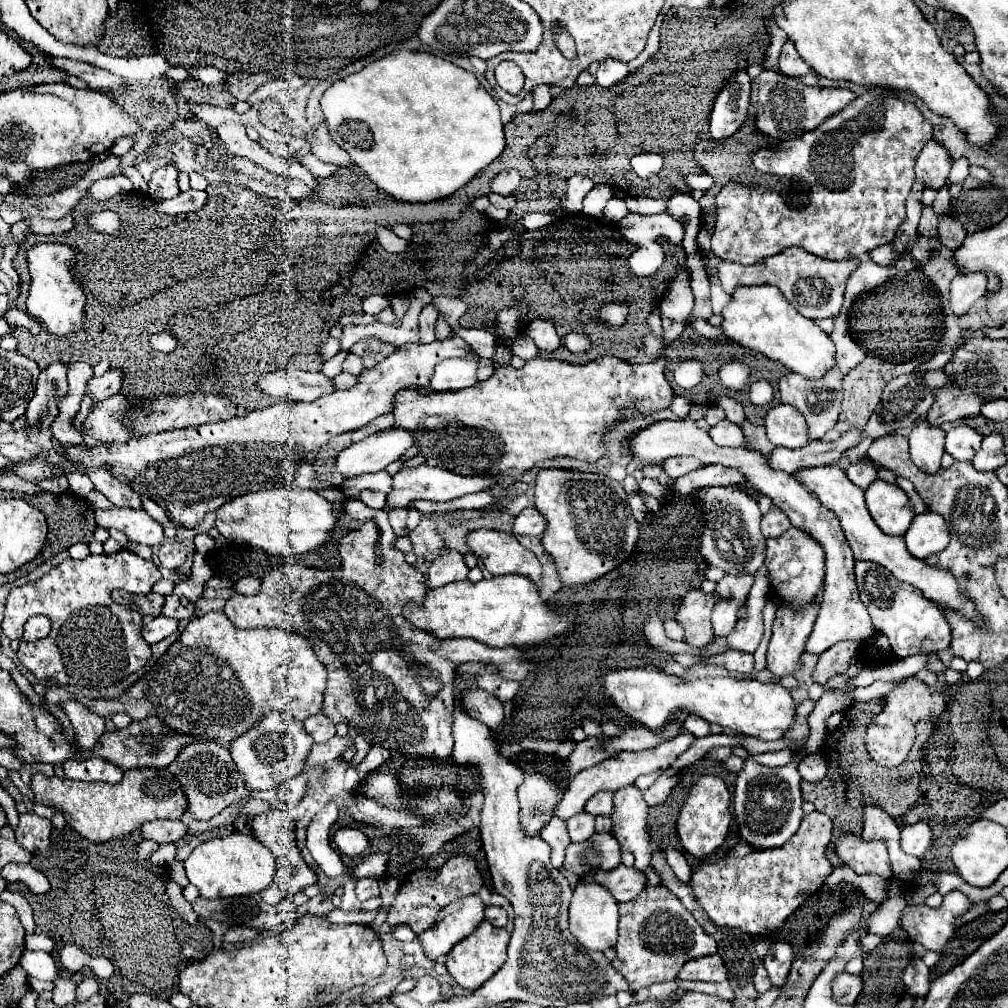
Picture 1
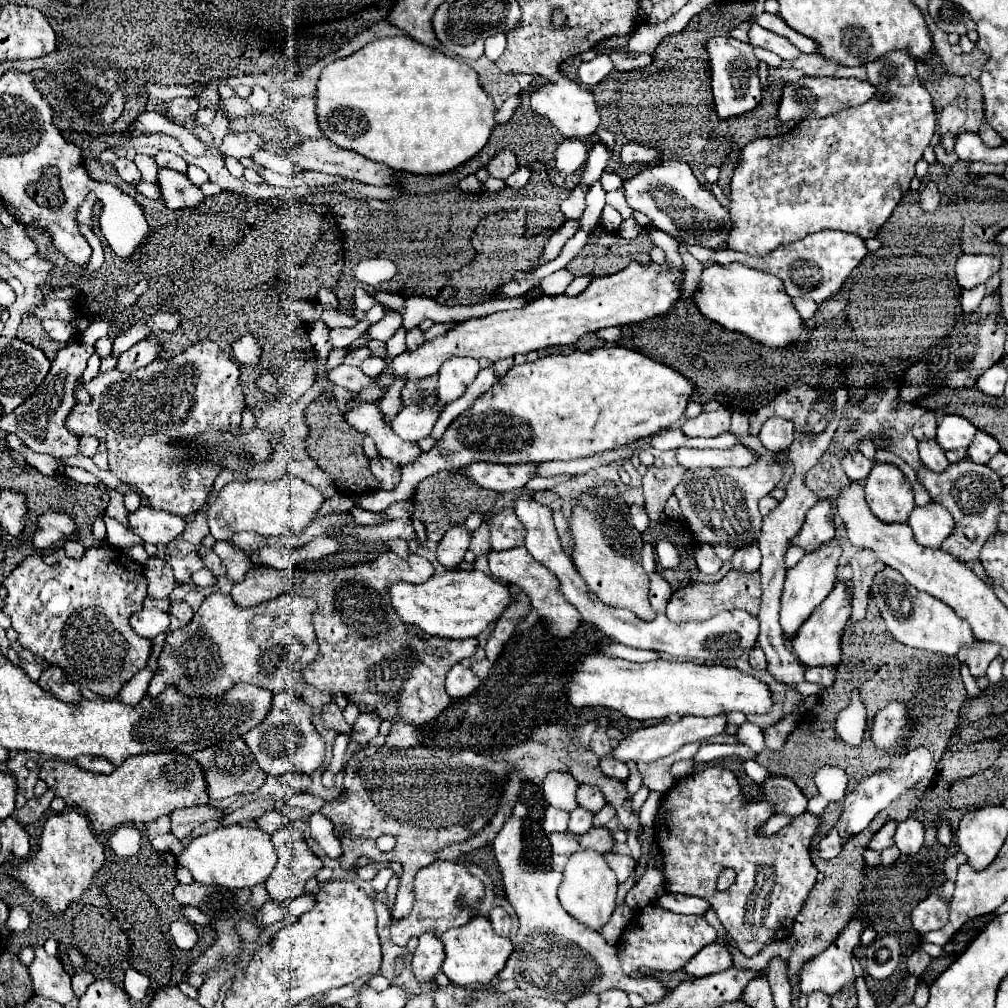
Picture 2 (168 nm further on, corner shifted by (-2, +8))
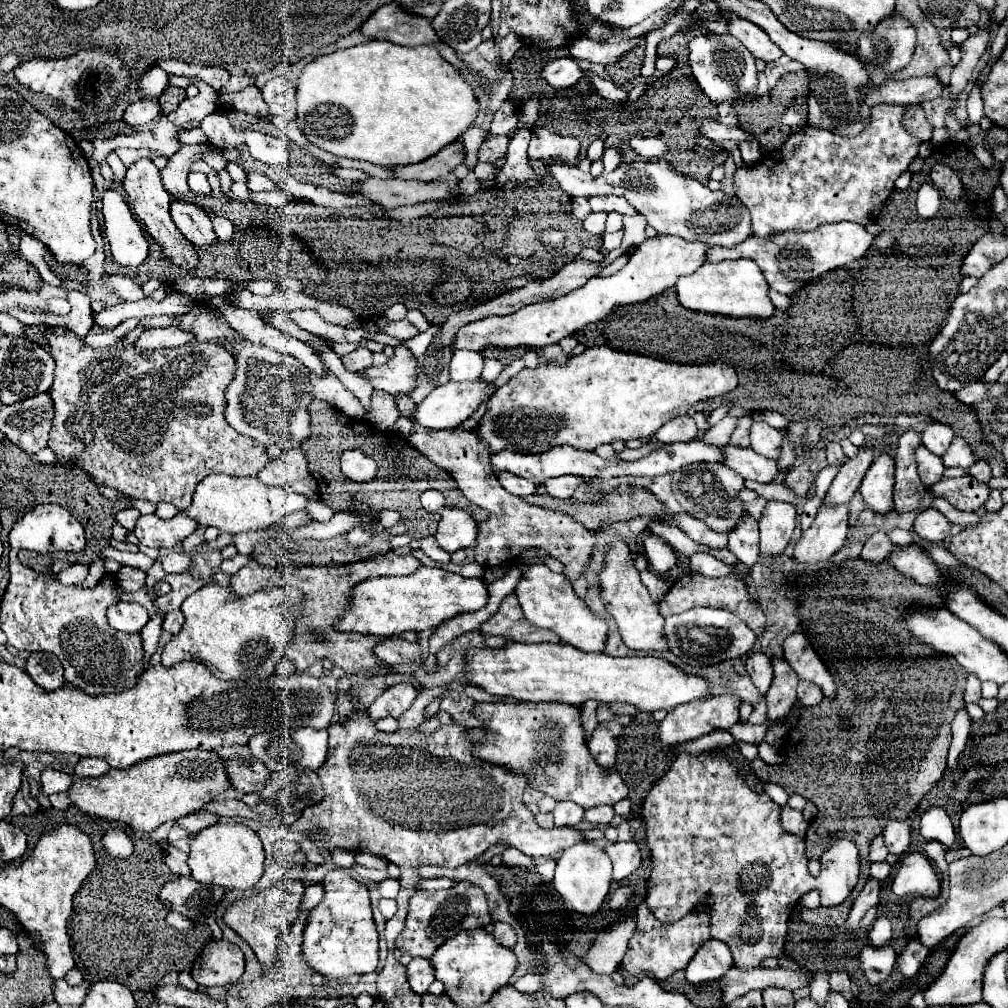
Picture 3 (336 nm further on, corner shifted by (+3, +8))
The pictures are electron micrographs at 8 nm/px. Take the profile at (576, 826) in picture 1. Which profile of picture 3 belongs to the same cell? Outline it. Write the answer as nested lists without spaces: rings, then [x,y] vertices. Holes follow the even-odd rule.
[[[557,802],[553,810],[555,826],[577,826],[583,820],[583,814],[585,810],[575,802]]]

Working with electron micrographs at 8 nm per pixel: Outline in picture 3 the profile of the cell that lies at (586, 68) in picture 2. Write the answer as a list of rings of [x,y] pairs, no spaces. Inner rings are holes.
[[[557,58],[543,68],[543,78],[553,88],[569,88],[583,78],[583,68],[573,58]]]

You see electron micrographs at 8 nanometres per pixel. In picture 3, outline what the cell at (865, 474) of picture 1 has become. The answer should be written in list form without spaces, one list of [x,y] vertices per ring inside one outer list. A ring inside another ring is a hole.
[[[829,442],[829,444],[825,446],[825,450],[827,450],[827,462],[829,462],[831,466],[835,466],[835,464],[845,464],[845,462],[847,462],[847,456],[845,456],[843,448],[841,448],[837,442]]]

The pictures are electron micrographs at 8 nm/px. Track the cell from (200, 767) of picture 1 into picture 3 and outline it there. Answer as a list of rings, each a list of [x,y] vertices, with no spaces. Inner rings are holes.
[[[227,746],[227,748],[217,748],[215,754],[225,762],[227,778],[231,782],[231,788],[243,794],[251,792],[261,792],[265,788],[265,778],[269,778],[269,770],[261,760],[257,760],[249,746]]]

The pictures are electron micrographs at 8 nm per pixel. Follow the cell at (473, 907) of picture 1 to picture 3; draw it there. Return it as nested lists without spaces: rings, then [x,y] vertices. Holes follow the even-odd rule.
[[[413,958],[409,964],[407,964],[407,980],[411,984],[411,990],[419,996],[427,994],[429,992],[429,986],[433,984],[435,980],[435,974],[433,974],[433,964],[429,958]]]

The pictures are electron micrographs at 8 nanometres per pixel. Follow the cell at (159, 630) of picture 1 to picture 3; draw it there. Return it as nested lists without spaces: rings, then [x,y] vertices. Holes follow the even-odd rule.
[[[119,602],[107,610],[107,618],[115,630],[137,634],[149,622],[151,616],[147,614],[147,610],[141,604]]]

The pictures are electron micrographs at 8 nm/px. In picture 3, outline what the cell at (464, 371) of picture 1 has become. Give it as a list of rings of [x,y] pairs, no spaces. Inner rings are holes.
[[[457,350],[451,358],[451,380],[453,382],[473,382],[479,380],[483,370],[483,356],[477,352],[467,352],[467,350]]]

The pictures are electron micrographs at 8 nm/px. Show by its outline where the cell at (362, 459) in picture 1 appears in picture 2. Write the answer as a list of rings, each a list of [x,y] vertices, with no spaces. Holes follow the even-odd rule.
[[[410,404],[404,406],[404,410],[392,420],[392,430],[396,436],[400,436],[402,440],[420,440],[430,436],[434,424],[440,418],[440,404],[432,404],[432,406],[424,406],[424,404]]]

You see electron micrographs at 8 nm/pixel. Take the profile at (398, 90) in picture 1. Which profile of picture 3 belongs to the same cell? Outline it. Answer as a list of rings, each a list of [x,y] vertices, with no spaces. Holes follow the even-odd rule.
[[[371,40],[347,50],[319,56],[305,66],[297,86],[297,126],[309,142],[335,156],[365,160],[377,166],[417,164],[461,138],[479,114],[479,100],[467,78],[431,46],[405,48]]]

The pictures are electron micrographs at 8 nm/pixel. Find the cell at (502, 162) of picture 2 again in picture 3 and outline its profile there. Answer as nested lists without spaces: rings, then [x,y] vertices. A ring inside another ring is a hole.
[[[489,134],[487,140],[479,148],[479,162],[495,164],[497,160],[505,158],[507,144],[509,144],[509,136],[491,136]]]

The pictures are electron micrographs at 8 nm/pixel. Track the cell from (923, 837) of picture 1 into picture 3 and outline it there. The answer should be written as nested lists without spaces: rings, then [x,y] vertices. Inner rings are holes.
[[[891,820],[883,830],[885,844],[891,854],[903,854],[911,844],[911,828],[903,820]]]

